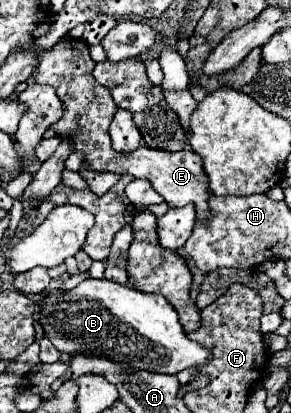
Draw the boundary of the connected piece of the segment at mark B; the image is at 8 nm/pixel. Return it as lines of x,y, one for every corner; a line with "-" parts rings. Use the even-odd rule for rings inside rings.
88,277
70,291
54,289
40,293
38,323
52,345
70,357
98,355
122,365
168,375
200,367
210,357
202,345
184,335
176,309
162,295
142,293
106,279

